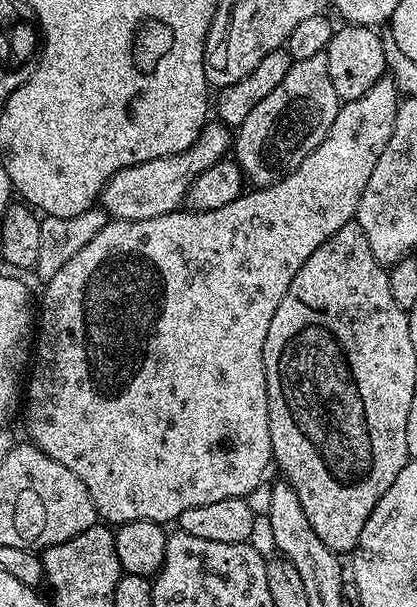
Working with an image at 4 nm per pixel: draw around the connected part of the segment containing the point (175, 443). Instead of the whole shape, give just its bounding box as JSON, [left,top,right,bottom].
[23,77,399,525]

